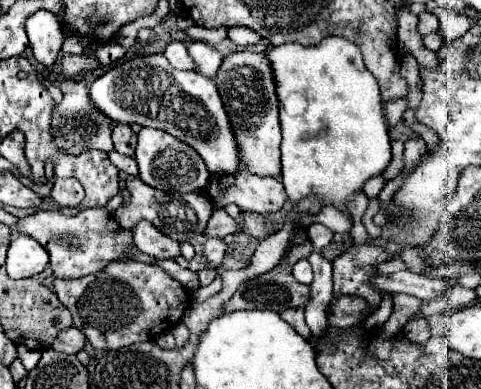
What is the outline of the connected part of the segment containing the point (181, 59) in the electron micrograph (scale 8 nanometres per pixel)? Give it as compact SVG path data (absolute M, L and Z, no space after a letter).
M172 41L168 43L166 51L164 51L166 59L172 63L172 67L176 69L196 69L194 59L188 55L188 49L182 41Z

